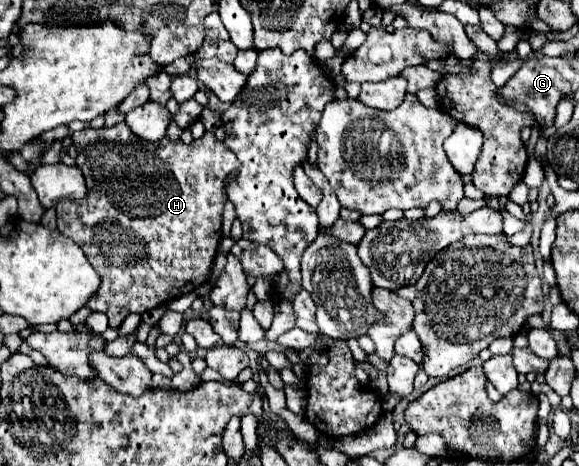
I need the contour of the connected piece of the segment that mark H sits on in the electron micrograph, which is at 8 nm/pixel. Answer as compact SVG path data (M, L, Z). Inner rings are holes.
M125 123L73 133L73 143L79 151L77 167L87 179L91 197L83 201L63 201L55 209L57 231L71 237L101 275L101 287L87 305L93 311L105 313L109 317L109 327L117 329L127 315L141 315L207 283L221 243L221 219L227 199L225 179L239 169L235 153L209 131L191 145L171 143L169 139L143 143L141 139L135 139ZM99 231L107 231L109 235L103 237Z

